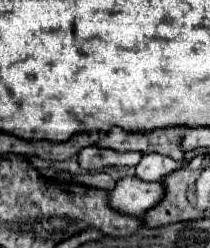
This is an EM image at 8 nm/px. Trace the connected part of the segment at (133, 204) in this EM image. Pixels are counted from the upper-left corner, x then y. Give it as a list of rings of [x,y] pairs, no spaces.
[[[125,176],[117,180],[113,190],[109,190],[107,202],[113,210],[139,218],[163,198],[163,192],[161,182],[143,182],[135,176]]]

